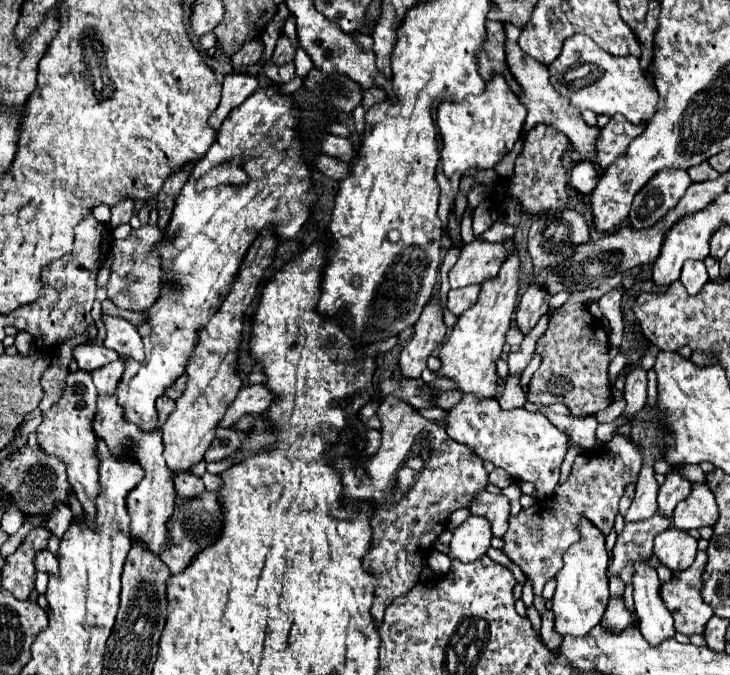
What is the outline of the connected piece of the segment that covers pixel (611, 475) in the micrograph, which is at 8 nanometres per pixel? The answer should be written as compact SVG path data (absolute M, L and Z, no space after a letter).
M618 434L608 444L606 450L576 456L572 464L572 474L568 480L554 490L552 496L538 500L534 508L522 510L518 516L510 516L510 528L504 534L504 554L520 566L520 570L532 580L536 600L542 598L544 584L558 574L564 566L564 552L578 542L578 522L582 516L592 520L606 536L614 528L614 518L618 514L618 502L624 494L624 486L636 482L642 468L642 456L632 440Z

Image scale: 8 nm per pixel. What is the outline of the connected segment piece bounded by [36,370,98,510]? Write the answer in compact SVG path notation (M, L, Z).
M86 370L68 372L66 386L60 400L42 414L42 424L36 430L38 444L46 454L60 458L66 464L68 482L72 484L80 504L84 510L92 510L92 498L96 498L96 456L92 454L92 446L96 446L96 434L92 430L92 418L96 412L98 390L92 384L92 378Z

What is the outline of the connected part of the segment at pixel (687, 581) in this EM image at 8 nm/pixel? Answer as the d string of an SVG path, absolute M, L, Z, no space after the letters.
M698 550L694 564L674 574L674 578L662 586L662 598L666 608L670 610L674 618L676 632L682 632L686 636L690 634L702 634L706 622L714 614L708 604L700 598L700 586L702 586L702 570L706 564L706 552Z

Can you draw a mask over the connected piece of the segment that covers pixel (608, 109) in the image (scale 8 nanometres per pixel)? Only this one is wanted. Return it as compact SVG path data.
M574 34L562 46L560 56L548 66L550 84L570 100L578 110L592 110L596 114L624 114L626 120L640 124L650 122L656 104L658 92L654 84L646 80L646 74L638 66L636 56L614 56L602 50L592 38Z

